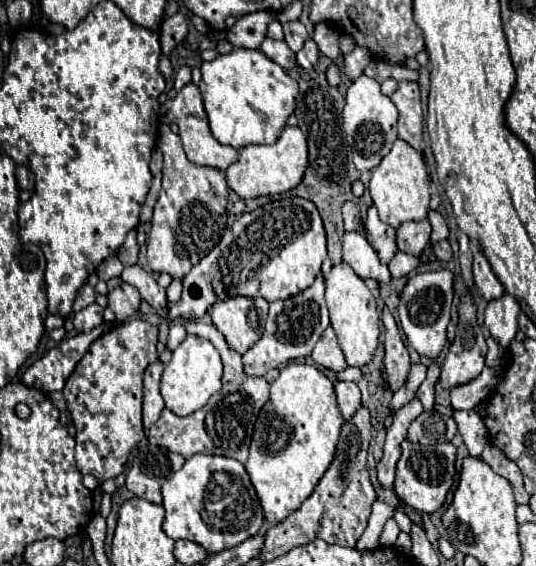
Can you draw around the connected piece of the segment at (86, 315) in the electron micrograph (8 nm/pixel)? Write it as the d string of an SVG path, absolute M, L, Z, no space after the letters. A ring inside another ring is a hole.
M92 304L92 306L86 306L84 310L80 310L76 316L74 316L74 328L78 332L90 332L92 328L100 326L104 322L104 308L98 306L98 304Z

